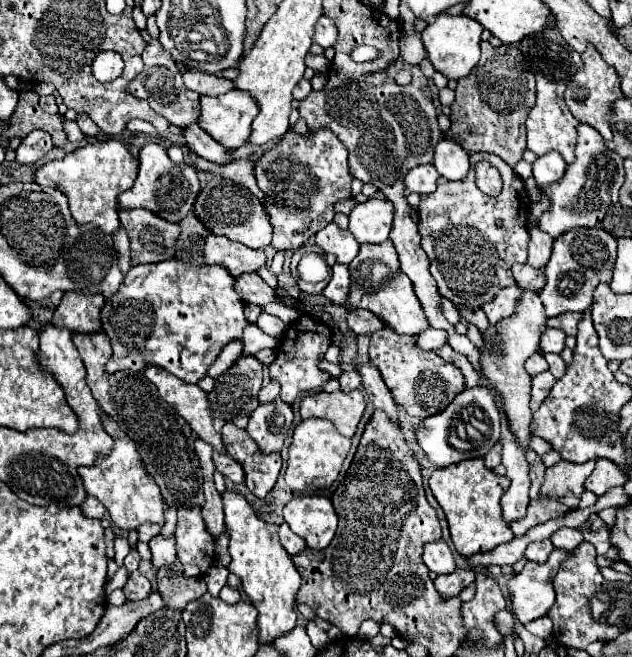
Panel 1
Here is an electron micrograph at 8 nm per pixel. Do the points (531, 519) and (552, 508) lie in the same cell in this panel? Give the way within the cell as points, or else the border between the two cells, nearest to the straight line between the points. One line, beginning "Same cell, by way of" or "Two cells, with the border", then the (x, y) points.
Same cell, by way of (531, 514)

